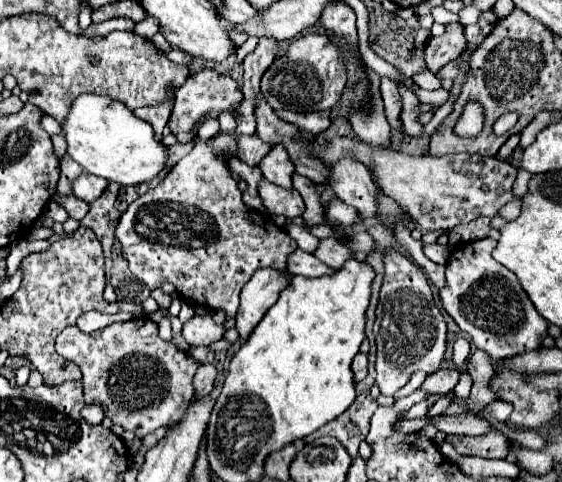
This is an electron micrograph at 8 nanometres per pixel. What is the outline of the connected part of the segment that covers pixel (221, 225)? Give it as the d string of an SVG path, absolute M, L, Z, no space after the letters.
M259 38L257 48L247 54L243 60L245 76L243 76L243 102L233 112L233 118L237 122L233 132L219 132L207 142L197 142L191 154L187 154L183 160L179 160L169 174L147 194L137 198L127 212L121 216L119 226L115 230L117 240L123 246L123 252L129 260L129 270L133 276L137 276L143 284L149 286L149 290L155 290L161 286L161 280L167 278L175 284L177 294L183 300L191 300L193 306L205 306L209 310L223 310L227 314L227 320L235 318L237 306L239 306L239 292L245 286L245 282L251 280L255 270L259 268L277 268L285 270L287 254L291 254L297 248L297 242L275 224L275 220L269 214L251 210L241 200L241 190L237 188L237 182L231 176L229 160L237 158L239 146L237 140L241 136L253 136L255 134L255 108L263 100L263 94L259 90L261 76L265 74L267 66L273 64L273 60L281 54L279 40L275 38Z

